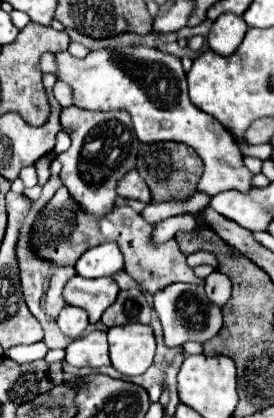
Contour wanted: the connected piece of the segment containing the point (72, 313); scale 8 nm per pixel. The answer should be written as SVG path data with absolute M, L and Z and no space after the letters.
M66 305L58 315L58 327L64 335L68 335L72 339L78 339L84 333L84 329L88 327L88 317L86 317L84 309Z

